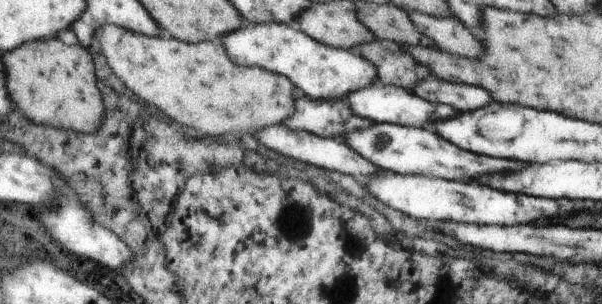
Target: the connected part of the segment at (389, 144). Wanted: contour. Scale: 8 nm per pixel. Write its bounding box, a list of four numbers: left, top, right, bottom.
[343,122,525,182]

